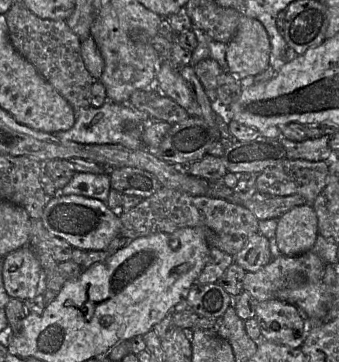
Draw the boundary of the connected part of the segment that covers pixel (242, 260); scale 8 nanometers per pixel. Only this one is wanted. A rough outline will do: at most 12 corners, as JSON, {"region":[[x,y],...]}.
{"region":[[262,234],[250,237],[234,256],[246,272],[256,272],[278,255]]}

